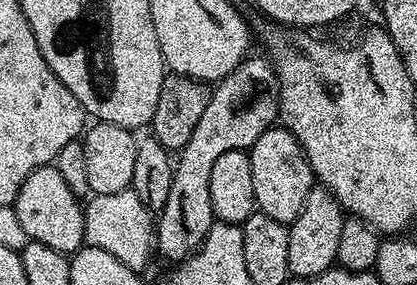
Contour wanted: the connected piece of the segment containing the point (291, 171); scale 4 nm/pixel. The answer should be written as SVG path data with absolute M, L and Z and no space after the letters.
M271 126L248 149L248 155L252 162L252 194L257 211L288 226L300 214L304 198L308 198L308 190L316 186L314 171L310 169L300 142L296 142L286 128Z

